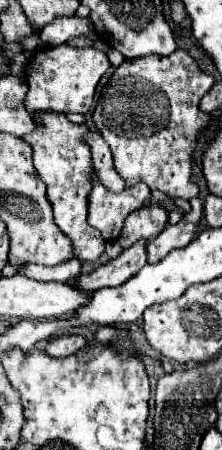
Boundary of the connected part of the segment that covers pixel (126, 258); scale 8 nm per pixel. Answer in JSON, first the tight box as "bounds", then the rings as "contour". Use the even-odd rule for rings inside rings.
{"bounds":[78,240,148,292],"contour":[[[140,240],[136,246],[122,250],[120,256],[98,266],[94,272],[90,272],[86,276],[78,276],[78,288],[84,288],[86,292],[96,292],[100,288],[118,286],[118,284],[126,282],[146,264],[148,254],[146,254],[144,246],[146,246],[146,242]]]}

